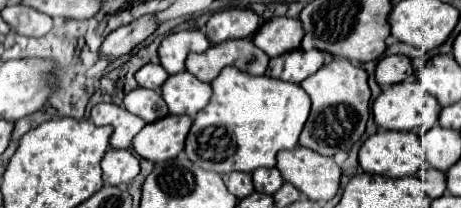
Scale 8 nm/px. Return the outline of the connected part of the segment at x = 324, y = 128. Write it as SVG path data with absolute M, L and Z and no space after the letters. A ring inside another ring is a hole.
M333 58L329 64L323 64L313 76L305 78L301 82L301 88L309 94L313 106L309 120L301 132L299 144L323 156L333 156L339 150L349 152L351 146L365 134L369 120L371 90L367 84L367 72L349 60Z

